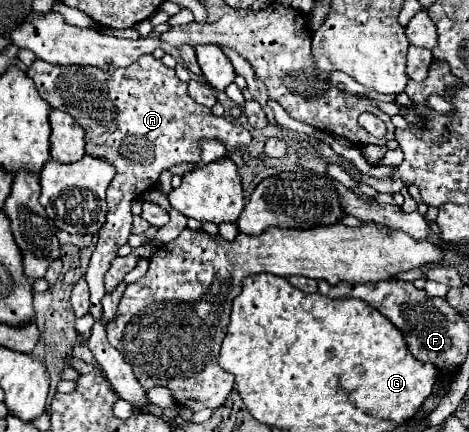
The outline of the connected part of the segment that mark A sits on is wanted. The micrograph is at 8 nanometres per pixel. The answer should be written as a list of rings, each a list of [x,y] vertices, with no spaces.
[[[151,54],[141,56],[137,62],[133,62],[127,68],[119,68],[115,72],[103,72],[99,68],[63,68],[57,64],[47,64],[39,58],[35,58],[35,62],[29,66],[27,76],[33,78],[41,98],[57,110],[69,112],[85,130],[85,152],[91,154],[93,158],[101,158],[109,164],[115,166],[117,174],[107,190],[107,204],[109,204],[109,212],[107,212],[107,222],[103,224],[103,228],[99,230],[99,242],[97,248],[91,256],[89,262],[89,270],[85,274],[85,280],[89,284],[89,292],[91,292],[91,316],[95,318],[95,322],[101,320],[101,298],[105,296],[105,286],[103,286],[103,276],[111,264],[111,260],[117,256],[119,246],[123,246],[131,234],[131,202],[133,198],[137,198],[139,194],[151,190],[157,186],[159,182],[159,174],[163,170],[173,168],[175,164],[181,162],[189,162],[189,164],[199,164],[201,160],[201,148],[199,142],[205,136],[213,136],[221,142],[225,142],[227,146],[227,156],[235,150],[235,148],[247,148],[251,134],[237,122],[225,120],[223,116],[213,116],[211,110],[207,106],[197,104],[195,100],[189,98],[187,94],[187,84],[183,80],[177,78],[173,68],[167,68],[161,60],[155,60]]]

